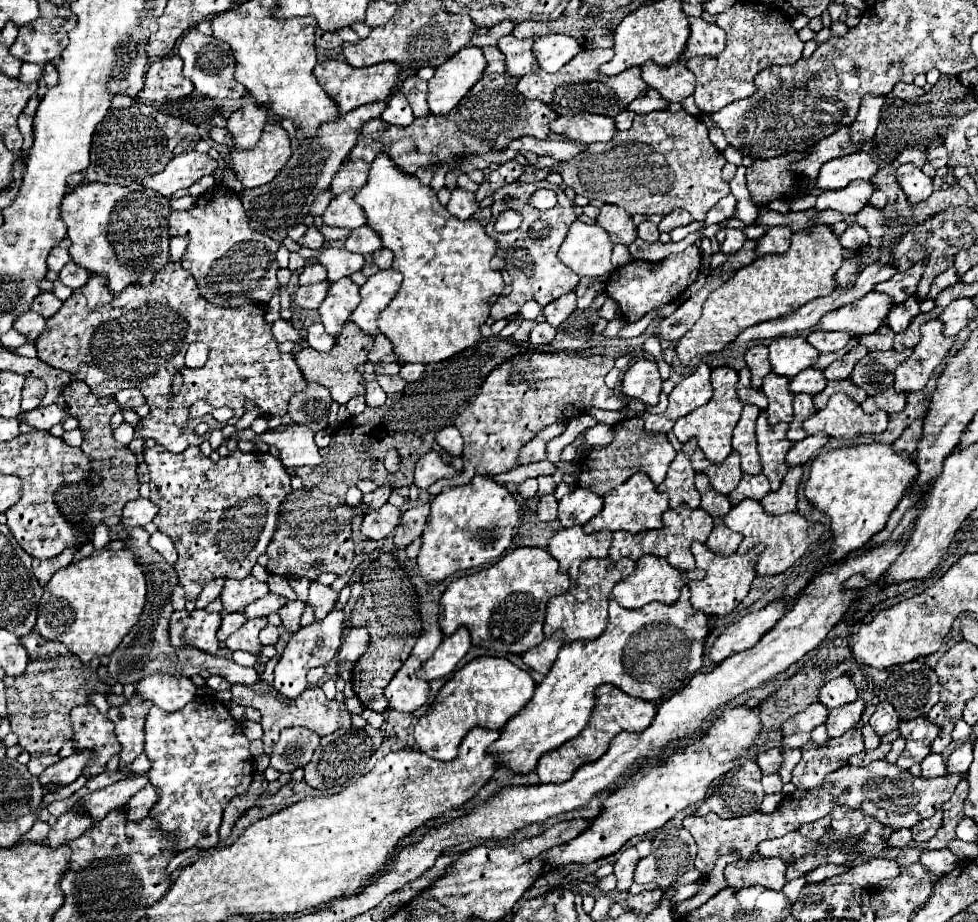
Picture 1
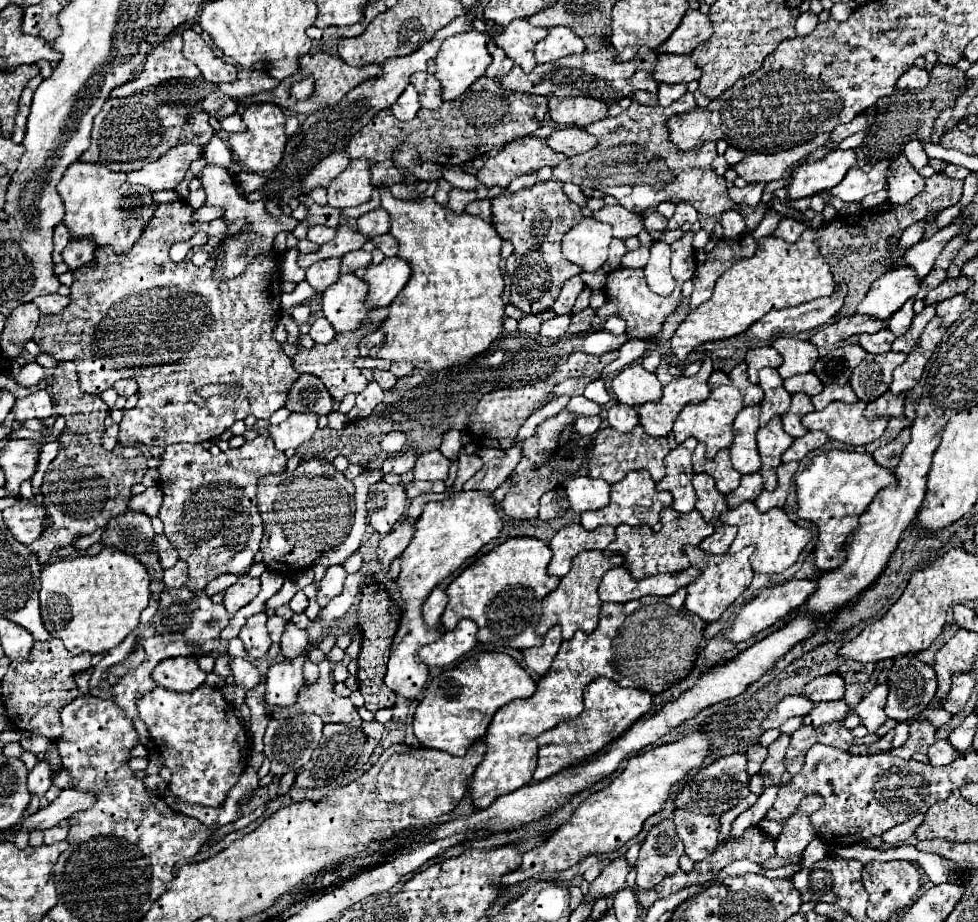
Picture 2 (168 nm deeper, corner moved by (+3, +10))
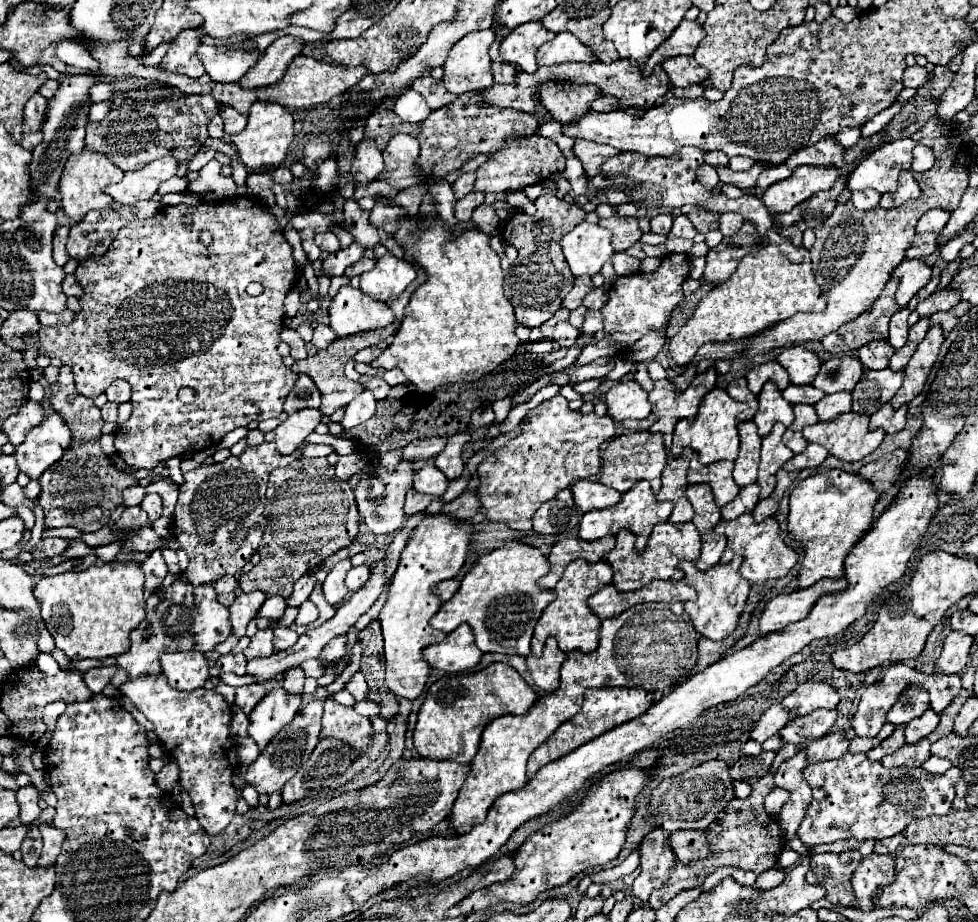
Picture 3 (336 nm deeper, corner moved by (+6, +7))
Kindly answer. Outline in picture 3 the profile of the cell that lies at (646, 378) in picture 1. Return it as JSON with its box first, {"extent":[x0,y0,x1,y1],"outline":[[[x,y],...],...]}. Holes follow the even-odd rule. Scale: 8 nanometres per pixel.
{"extent":[606,382,650,422],"outline":[[[618,382],[606,394],[608,416],[614,422],[622,422],[628,418],[648,418],[650,416],[650,402],[648,394],[634,382]]]}

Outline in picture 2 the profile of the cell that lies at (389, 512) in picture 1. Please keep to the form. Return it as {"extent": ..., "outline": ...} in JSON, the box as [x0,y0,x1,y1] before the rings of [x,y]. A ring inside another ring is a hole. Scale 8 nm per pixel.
{"extent":[367,481,407,535],"outline":[[[379,481],[371,487],[371,493],[367,497],[367,513],[369,523],[377,533],[387,535],[395,523],[403,517],[407,509],[407,495],[401,485],[387,485],[385,481]]]}

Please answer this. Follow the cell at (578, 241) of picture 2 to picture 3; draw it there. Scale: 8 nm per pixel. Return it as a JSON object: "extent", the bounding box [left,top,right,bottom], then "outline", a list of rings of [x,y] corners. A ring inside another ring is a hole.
{"extent":[562,222,614,276],"outline":[[[582,222],[562,238],[566,262],[574,276],[594,276],[610,260],[614,248],[610,244],[612,232],[598,224]]]}

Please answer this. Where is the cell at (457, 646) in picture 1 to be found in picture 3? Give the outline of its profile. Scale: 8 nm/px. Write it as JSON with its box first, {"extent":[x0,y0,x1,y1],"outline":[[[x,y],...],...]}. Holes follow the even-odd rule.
{"extent":[424,624,482,674],"outline":[[[468,624],[458,626],[446,636],[444,642],[432,644],[424,650],[424,658],[432,668],[458,674],[472,670],[482,660],[482,650],[476,646],[476,638]]]}

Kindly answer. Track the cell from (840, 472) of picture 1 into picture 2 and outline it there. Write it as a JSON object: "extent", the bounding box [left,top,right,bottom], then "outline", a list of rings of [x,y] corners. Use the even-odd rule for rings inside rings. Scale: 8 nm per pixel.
{"extent":[797,449,897,571],"outline":[[[831,449],[813,457],[813,463],[797,475],[797,501],[799,501],[799,517],[813,521],[819,529],[817,547],[815,547],[815,567],[817,571],[831,571],[839,567],[839,559],[843,559],[843,543],[847,535],[859,529],[859,517],[869,507],[873,497],[897,483],[897,477],[891,469],[875,463],[871,453],[857,451],[841,451]]]}

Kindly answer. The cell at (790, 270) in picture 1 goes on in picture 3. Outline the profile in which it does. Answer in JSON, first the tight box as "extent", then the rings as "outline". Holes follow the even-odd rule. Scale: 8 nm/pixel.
{"extent":[668,238,824,366],"outline":[[[786,238],[776,246],[768,242],[762,250],[740,260],[736,272],[700,300],[692,318],[676,336],[668,338],[668,350],[678,366],[686,366],[706,342],[738,342],[790,318],[792,314],[822,312],[824,308],[824,294],[816,286],[808,250],[792,246]]]}

